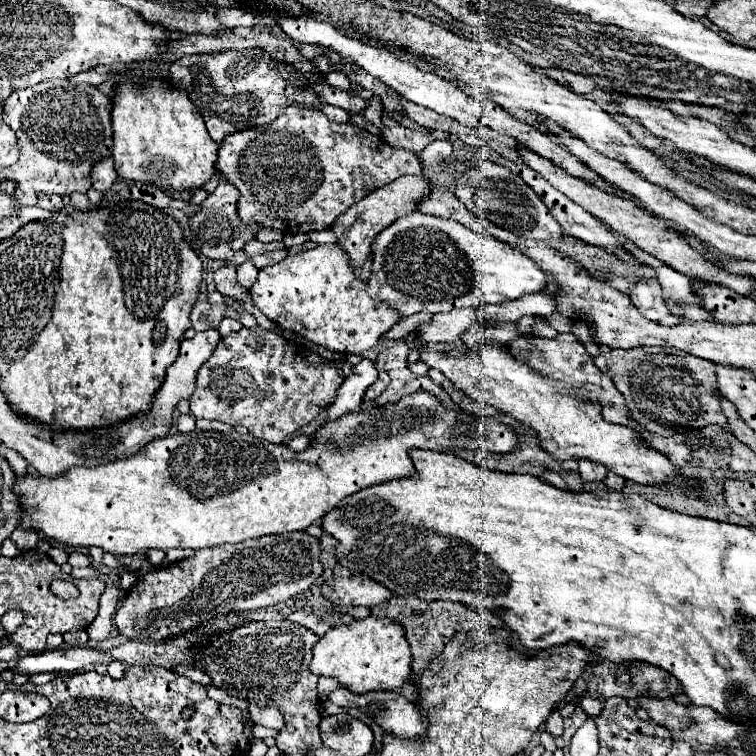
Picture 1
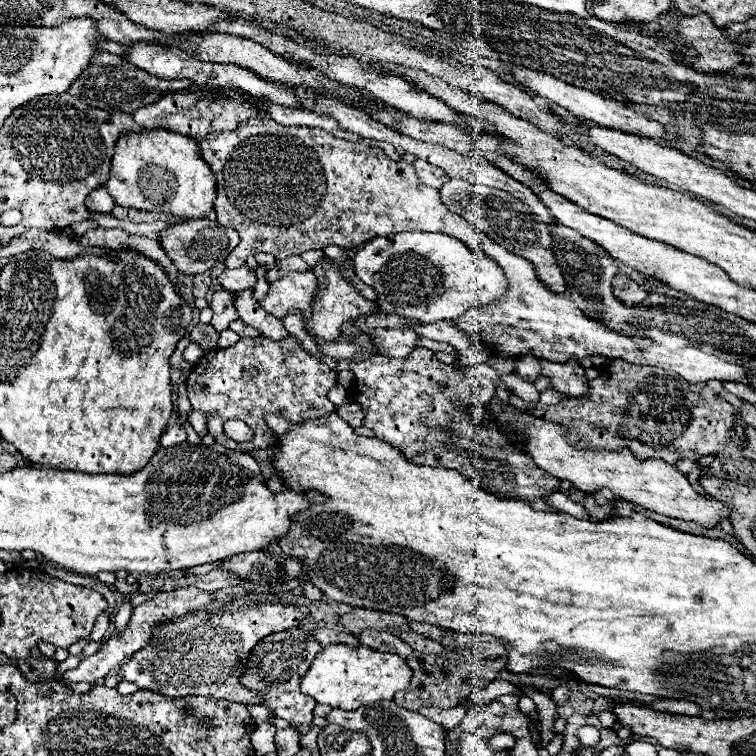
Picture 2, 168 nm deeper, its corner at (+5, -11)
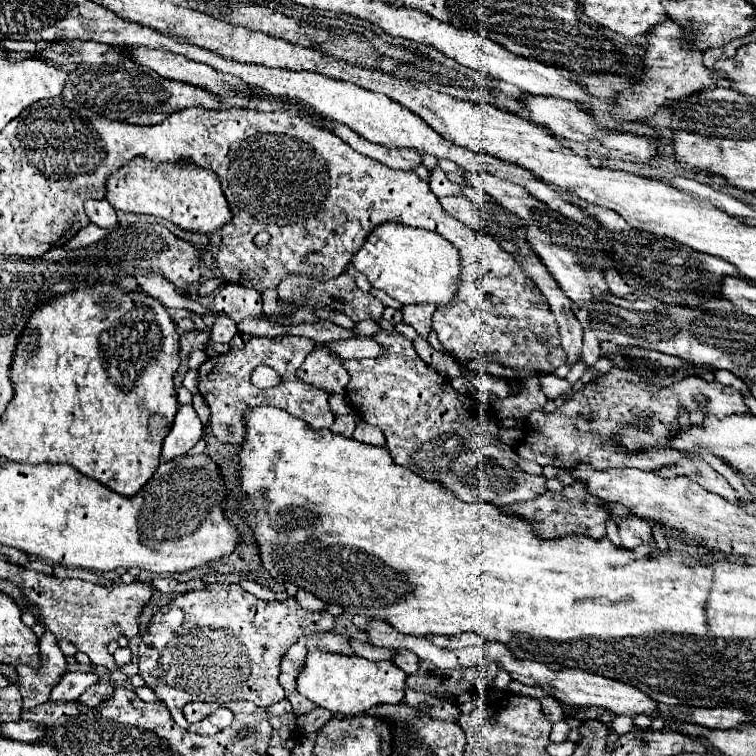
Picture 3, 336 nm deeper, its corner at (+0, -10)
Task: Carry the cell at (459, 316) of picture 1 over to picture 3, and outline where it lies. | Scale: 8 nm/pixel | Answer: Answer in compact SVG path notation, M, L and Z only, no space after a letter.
M371 335L331 341L329 347L341 359L363 359L363 357L377 357L385 353L385 347L381 347L381 343L377 343Z

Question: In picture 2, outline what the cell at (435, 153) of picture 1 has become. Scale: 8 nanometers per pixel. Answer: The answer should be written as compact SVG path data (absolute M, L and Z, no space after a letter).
M416 160L414 162L414 168L416 168L416 174L418 178L426 184L426 186L432 186L432 188L442 188L446 182L448 182L448 176L442 168L436 168L434 164L426 162L426 160Z

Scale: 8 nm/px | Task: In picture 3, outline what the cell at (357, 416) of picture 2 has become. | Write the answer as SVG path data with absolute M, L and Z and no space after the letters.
M353 411L353 413L347 413L347 415L339 415L329 429L331 429L333 433L337 431L337 433L343 433L345 437L351 437L353 431L355 431L355 427L359 425L359 419L361 419L361 417L359 417L355 411Z

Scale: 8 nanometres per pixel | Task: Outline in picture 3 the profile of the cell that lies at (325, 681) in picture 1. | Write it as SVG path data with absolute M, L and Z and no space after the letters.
M315 707L313 711L297 717L297 727L303 731L303 733L313 733L317 729L321 729L325 725L325 721L331 719L331 711L325 711L321 707Z

